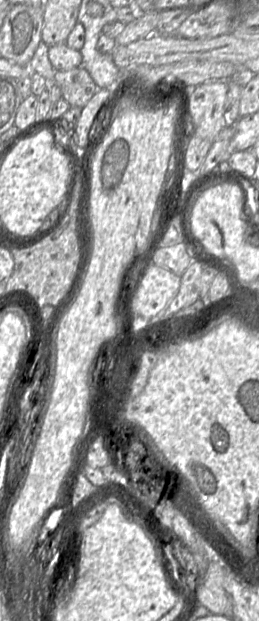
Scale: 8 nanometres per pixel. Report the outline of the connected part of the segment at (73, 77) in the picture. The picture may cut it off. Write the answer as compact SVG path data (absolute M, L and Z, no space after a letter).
M82 67L69 71L56 71L55 82L62 91L63 99L71 107L83 108L101 89Z

